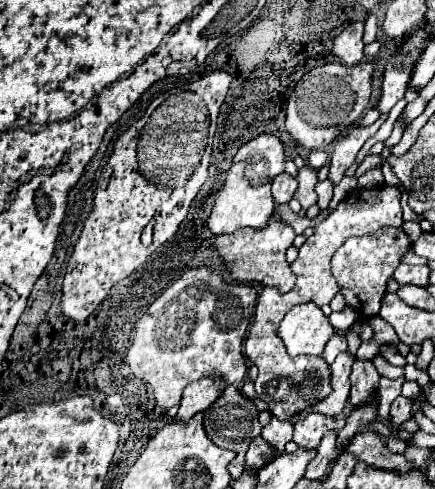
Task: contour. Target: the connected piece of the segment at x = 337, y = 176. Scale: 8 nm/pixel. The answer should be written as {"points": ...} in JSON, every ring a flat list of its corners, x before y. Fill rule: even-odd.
{"points":[[384,114,384,116,380,116,374,124,370,124,370,126,354,126,354,128,350,128,350,132,346,134,346,136,342,136,338,142,336,142,336,146,334,146,334,152,332,152,332,160,330,160,330,174,328,174,328,180,332,182,332,184,338,184,342,178,344,178,344,174,346,174,346,170,354,164,354,158,356,158,356,154,358,154,358,150,364,146,364,142,368,140,368,138,372,138,376,132,378,132,378,128,382,126,382,122,388,118,388,114]]}

